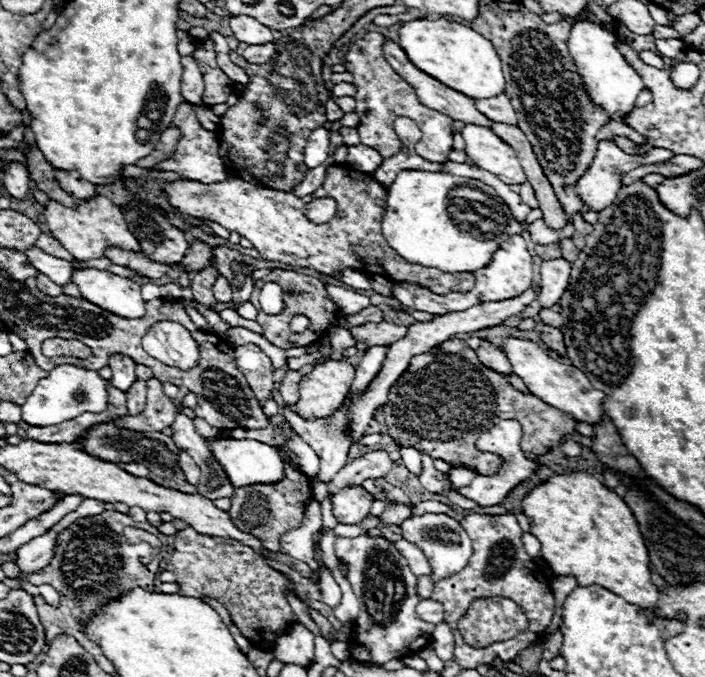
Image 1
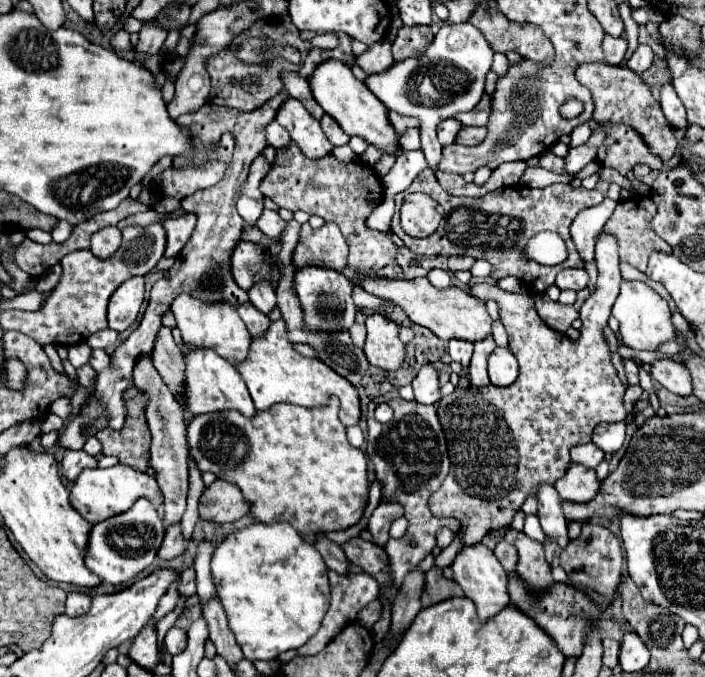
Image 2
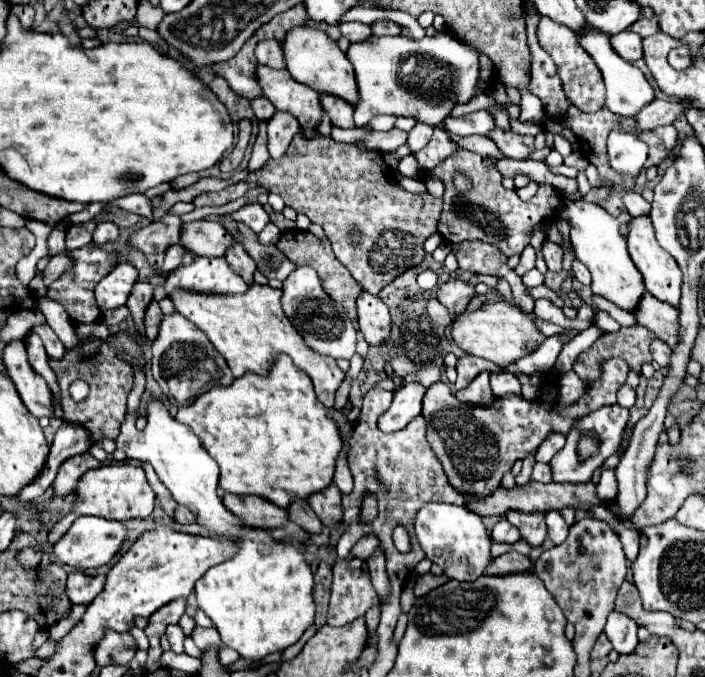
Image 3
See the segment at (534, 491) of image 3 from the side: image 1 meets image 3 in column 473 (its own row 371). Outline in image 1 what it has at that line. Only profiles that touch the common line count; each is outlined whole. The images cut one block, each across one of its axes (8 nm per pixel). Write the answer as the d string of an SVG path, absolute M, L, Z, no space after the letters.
M482 340L480 348L476 350L480 362L484 366L490 366L494 372L500 372L500 374L512 374L512 366L508 362L508 358L502 354L502 350L498 346L494 346L492 342L488 340Z

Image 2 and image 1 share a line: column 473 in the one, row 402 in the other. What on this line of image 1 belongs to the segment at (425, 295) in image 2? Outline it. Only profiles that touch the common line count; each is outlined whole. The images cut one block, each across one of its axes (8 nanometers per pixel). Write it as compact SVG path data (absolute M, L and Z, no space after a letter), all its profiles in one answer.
M326 360L324 364L314 366L314 370L300 380L300 400L292 410L304 418L320 418L320 414L332 414L342 406L352 386L354 374L354 366L346 362Z

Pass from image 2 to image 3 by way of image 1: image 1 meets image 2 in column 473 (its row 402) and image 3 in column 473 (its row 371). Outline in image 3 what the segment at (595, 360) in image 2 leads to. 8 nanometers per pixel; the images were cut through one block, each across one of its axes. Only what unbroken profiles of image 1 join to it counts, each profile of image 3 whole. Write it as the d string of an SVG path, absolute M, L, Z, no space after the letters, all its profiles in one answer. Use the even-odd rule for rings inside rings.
M450 280L450 282L446 282L446 284L440 286L436 298L438 298L454 316L458 316L460 312L464 312L466 304L468 304L476 294L475 288L472 288L470 284L462 282L462 280ZM612 358L602 364L602 370L602 378L588 388L588 394L570 408L562 410L562 414L556 410L544 410L540 404L528 404L522 396L514 394L498 398L492 406L470 406L460 404L458 400L456 406L452 406L454 396L444 382L436 382L426 388L422 402L422 416L428 424L426 438L440 460L448 482L460 494L488 496L494 492L494 488L498 488L502 476L512 468L512 464L520 458L526 458L530 452L536 452L550 432L568 434L574 418L580 418L602 406L616 404L616 392L626 382L628 366L620 358Z

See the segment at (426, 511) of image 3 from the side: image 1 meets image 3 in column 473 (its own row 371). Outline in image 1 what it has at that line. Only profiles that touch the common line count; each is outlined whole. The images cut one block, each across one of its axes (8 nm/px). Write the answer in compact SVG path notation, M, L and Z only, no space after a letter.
M514 336L506 338L502 342L502 352L506 354L506 358L510 358L512 374L516 374L534 396L538 396L540 400L544 400L546 404L550 404L562 412L572 414L578 422L596 424L602 420L602 416L604 416L602 398L606 394L596 390L590 384L590 380L576 366L568 366L568 364L562 364L562 362L550 358L546 354L546 350L540 348L540 344L526 340L526 338L514 338Z

